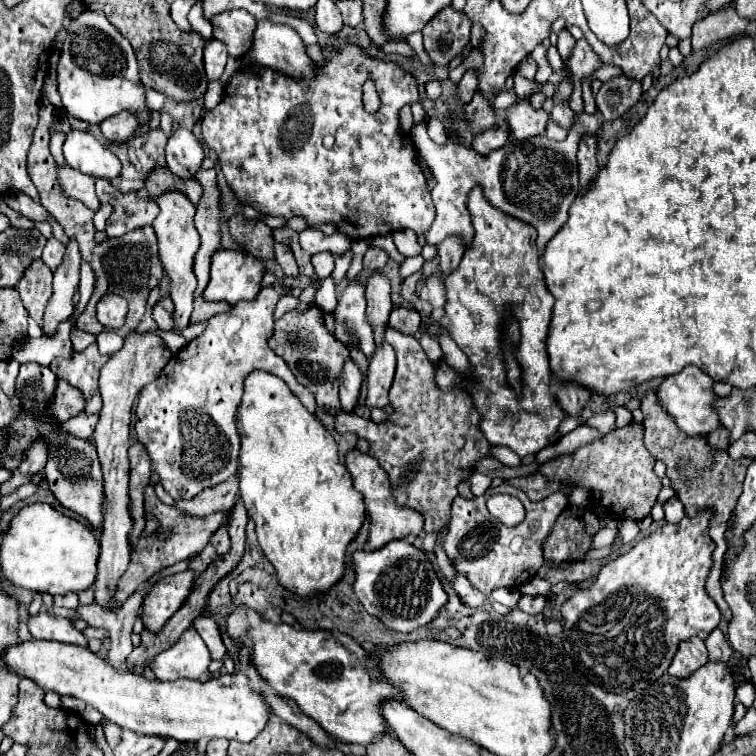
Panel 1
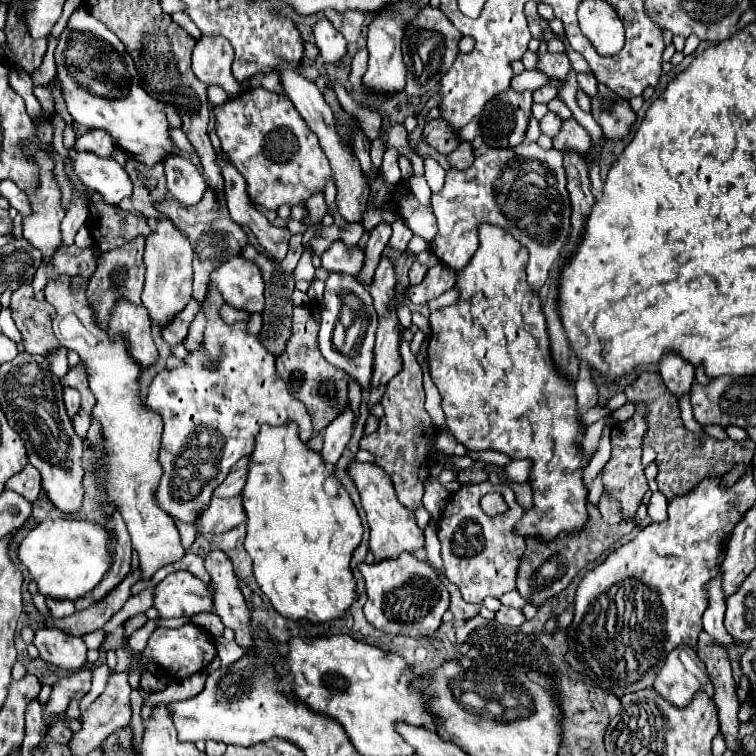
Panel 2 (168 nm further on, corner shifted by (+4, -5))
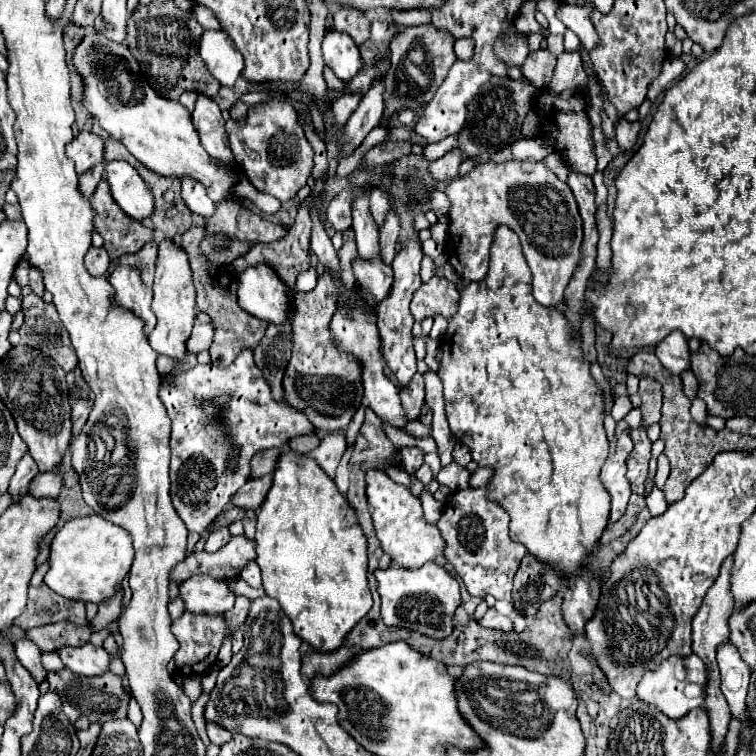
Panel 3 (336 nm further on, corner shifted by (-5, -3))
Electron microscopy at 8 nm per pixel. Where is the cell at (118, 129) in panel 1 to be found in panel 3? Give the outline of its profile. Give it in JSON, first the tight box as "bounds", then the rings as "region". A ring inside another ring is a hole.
{"bounds":[65,132,105,174],"region":[[[79,132],[67,146],[65,154],[75,164],[75,172],[83,174],[89,168],[97,166],[97,162],[103,162],[103,146],[105,142],[93,134],[93,132]]]}

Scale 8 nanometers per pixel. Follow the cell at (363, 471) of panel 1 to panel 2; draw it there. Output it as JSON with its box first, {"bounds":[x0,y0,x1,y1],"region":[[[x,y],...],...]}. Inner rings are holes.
{"bounds":[348,462,424,562],"region":[[[352,462],[348,466],[348,474],[360,492],[362,508],[366,512],[368,526],[370,526],[370,552],[374,554],[376,562],[398,556],[402,552],[414,552],[414,550],[424,546],[424,534],[416,526],[414,512],[408,512],[408,508],[404,508],[398,502],[394,488],[392,488],[392,480],[388,478],[388,474],[380,466]]]}

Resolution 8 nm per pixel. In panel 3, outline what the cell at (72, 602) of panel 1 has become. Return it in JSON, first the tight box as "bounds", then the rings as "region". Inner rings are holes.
{"bounds":[15,584,85,630],"region":[[[45,584],[29,586],[29,598],[25,612],[15,618],[15,626],[29,630],[35,626],[45,626],[53,622],[71,622],[75,626],[85,626],[85,604],[77,600],[67,600],[49,590]]]}

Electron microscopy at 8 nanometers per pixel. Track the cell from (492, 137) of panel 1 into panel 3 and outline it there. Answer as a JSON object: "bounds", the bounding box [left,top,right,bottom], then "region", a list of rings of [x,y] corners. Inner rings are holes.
{"bounds":[429,148,461,182],"region":[[[453,148],[443,158],[429,164],[429,174],[435,182],[453,180],[457,170],[459,170],[459,164],[461,164],[461,152],[457,148]]]}

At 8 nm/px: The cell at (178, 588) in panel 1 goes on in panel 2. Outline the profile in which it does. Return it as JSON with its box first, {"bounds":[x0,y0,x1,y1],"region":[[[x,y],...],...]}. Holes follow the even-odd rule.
{"bounds":[154,572,212,618],"region":[[[174,572],[170,576],[166,576],[154,590],[154,608],[158,610],[160,618],[190,618],[194,614],[200,612],[210,612],[212,608],[212,598],[206,590],[206,584],[196,578],[192,572]]]}

